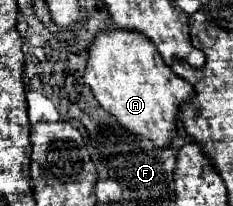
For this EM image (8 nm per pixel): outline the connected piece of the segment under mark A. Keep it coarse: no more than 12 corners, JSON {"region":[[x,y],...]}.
{"region":[[140,33],[96,35],[100,107],[166,149],[194,87]]}

